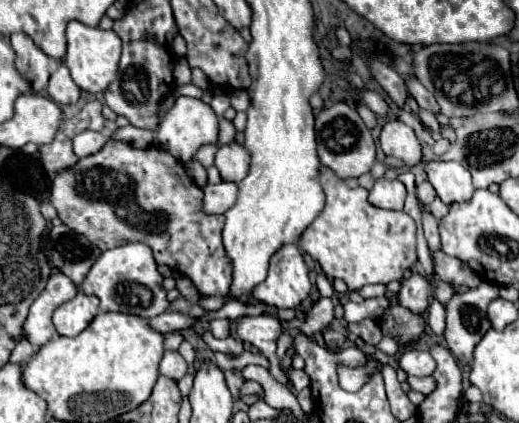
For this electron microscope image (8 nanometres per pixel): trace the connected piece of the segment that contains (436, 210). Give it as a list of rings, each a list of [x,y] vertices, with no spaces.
[[[434,198],[434,202],[426,204],[426,212],[430,212],[436,220],[440,220],[442,216],[446,216],[449,212],[449,206],[446,206],[440,198]]]

